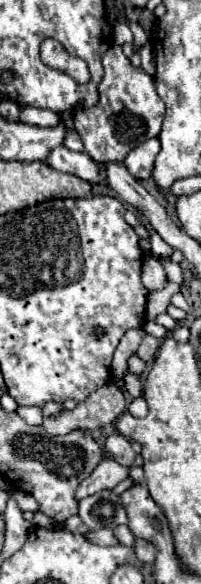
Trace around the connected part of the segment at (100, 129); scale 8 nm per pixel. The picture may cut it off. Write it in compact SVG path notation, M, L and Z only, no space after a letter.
M112 45L104 57L102 57L102 65L104 65L104 77L98 85L98 93L100 93L100 101L90 107L90 109L82 109L76 113L74 117L74 129L80 133L82 143L86 147L86 153L98 161L98 163L122 163L128 155L128 151L132 151L134 147L138 147L140 143L158 137L162 121L164 121L164 103L160 101L158 93L156 93L156 85L154 79L144 73L142 69L134 69L130 65L130 61L124 57L122 47L120 45Z

